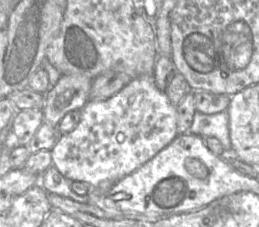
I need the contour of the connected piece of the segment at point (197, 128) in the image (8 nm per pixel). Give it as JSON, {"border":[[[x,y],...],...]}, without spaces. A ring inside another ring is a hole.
{"border":[[[227,110],[215,114],[203,114],[196,111],[189,133],[201,136],[202,138],[215,137],[221,142],[227,154],[233,154]]]}

